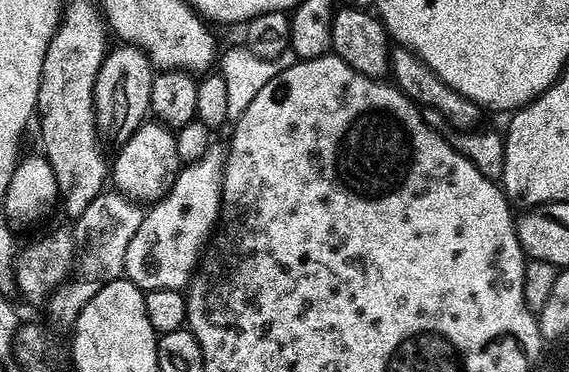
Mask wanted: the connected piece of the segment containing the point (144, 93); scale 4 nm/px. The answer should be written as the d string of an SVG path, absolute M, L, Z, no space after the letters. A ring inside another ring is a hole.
M118 44L118 47L107 49L106 59L102 62L96 76L94 89L94 111L98 133L103 139L118 138L125 140L132 136L136 128L147 121L152 100L152 80L156 73L148 56L138 46Z

